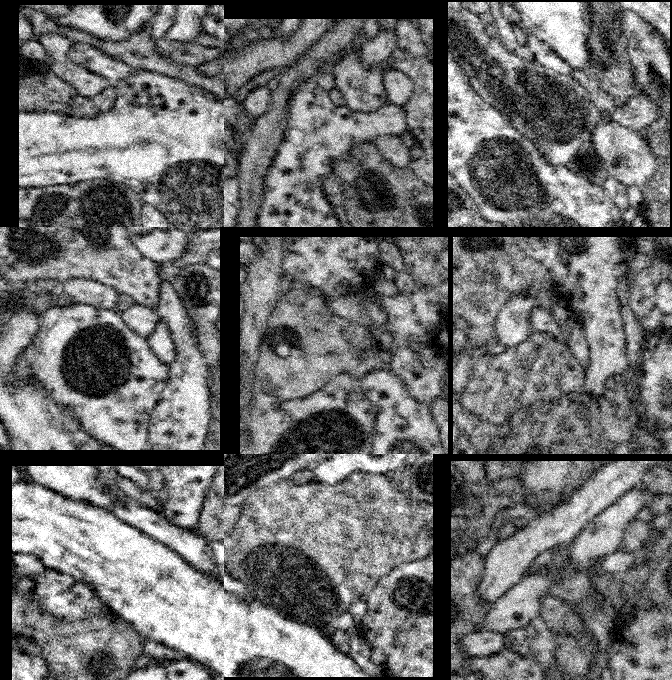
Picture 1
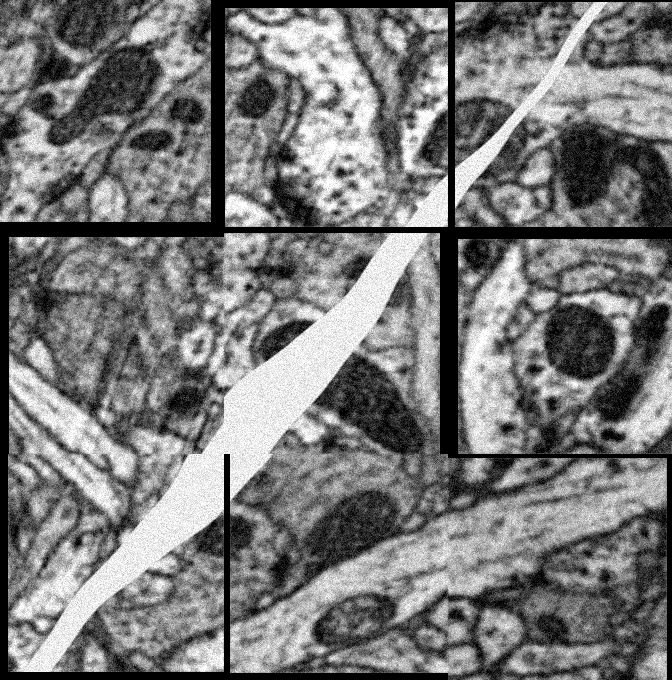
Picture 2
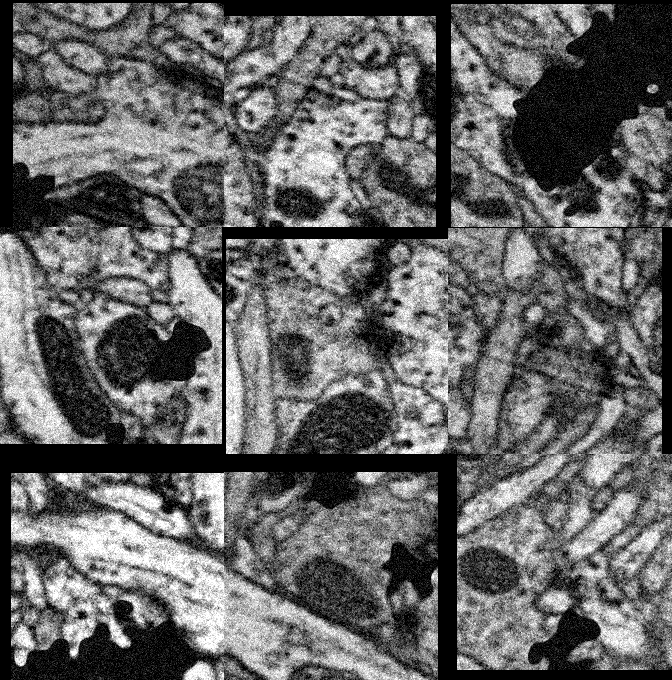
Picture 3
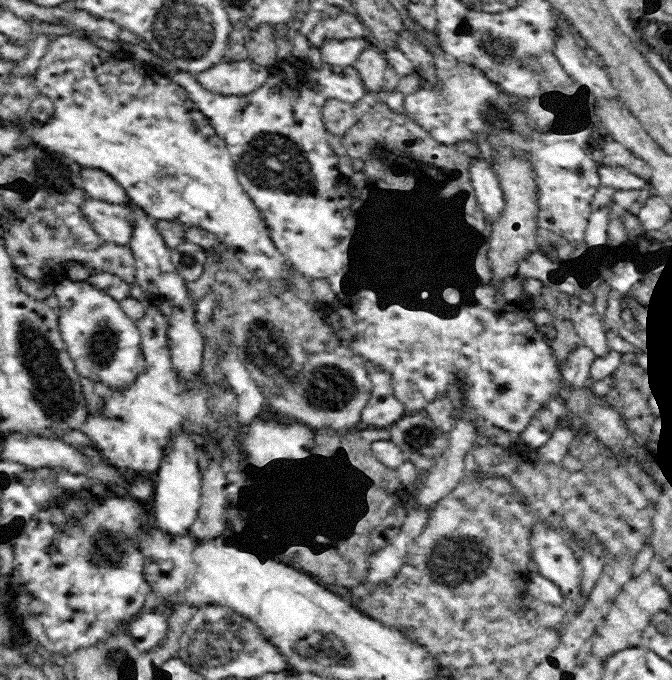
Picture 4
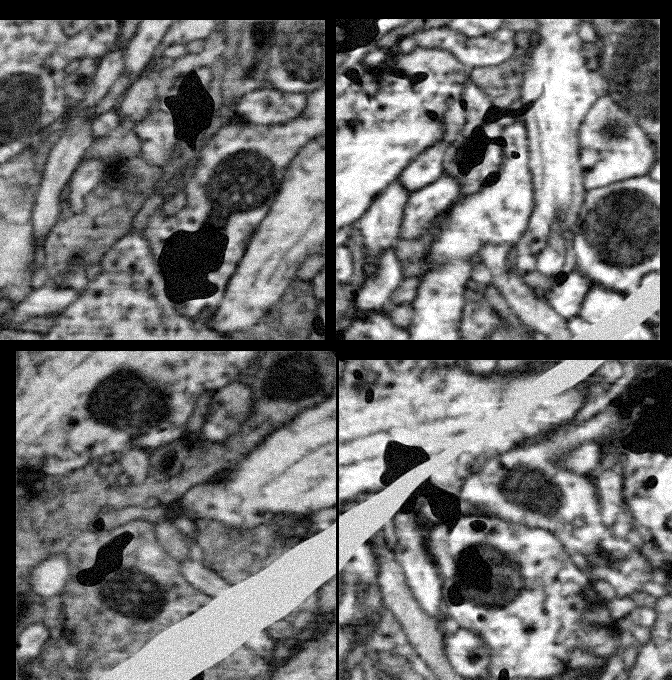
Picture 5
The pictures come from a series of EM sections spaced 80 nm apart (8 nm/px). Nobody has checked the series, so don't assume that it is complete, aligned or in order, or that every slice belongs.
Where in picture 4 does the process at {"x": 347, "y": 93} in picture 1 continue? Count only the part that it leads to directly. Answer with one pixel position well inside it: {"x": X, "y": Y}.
{"x": 343, "y": 53}

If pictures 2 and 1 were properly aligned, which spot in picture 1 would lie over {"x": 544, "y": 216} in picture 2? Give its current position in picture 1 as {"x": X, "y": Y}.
{"x": 130, "y": 251}

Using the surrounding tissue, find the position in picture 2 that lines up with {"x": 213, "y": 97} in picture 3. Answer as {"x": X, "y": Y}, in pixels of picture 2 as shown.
{"x": 470, "y": 38}

